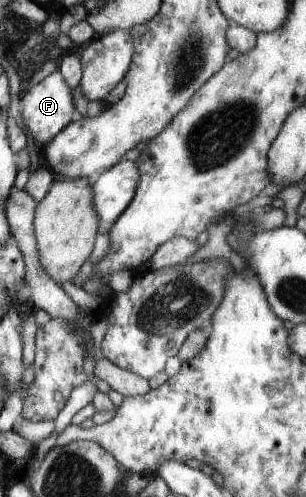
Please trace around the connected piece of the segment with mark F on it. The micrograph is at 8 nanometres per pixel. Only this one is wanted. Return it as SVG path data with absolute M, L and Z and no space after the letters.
M57 69L21 94L21 117L38 148L47 145L76 116L73 90Z

